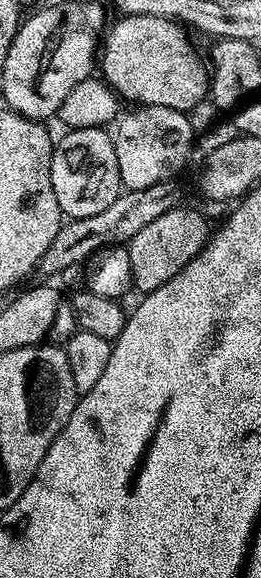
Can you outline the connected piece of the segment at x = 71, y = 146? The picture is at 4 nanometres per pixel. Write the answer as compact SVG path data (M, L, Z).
M93 126L67 129L65 133L62 139L59 137L54 143L50 169L52 192L56 192L56 200L67 219L96 216L96 212L104 212L104 208L108 208L108 204L112 204L112 200L116 200L124 190L111 131Z

